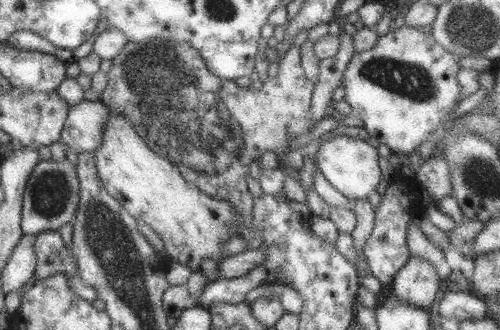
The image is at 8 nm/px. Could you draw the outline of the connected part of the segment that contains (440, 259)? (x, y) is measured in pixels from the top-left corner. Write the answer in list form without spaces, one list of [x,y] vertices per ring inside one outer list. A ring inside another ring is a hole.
[[[413,221],[407,226],[407,248],[410,249],[412,255],[428,259],[429,263],[435,266],[441,280],[451,275],[452,269],[442,249],[430,242]]]

